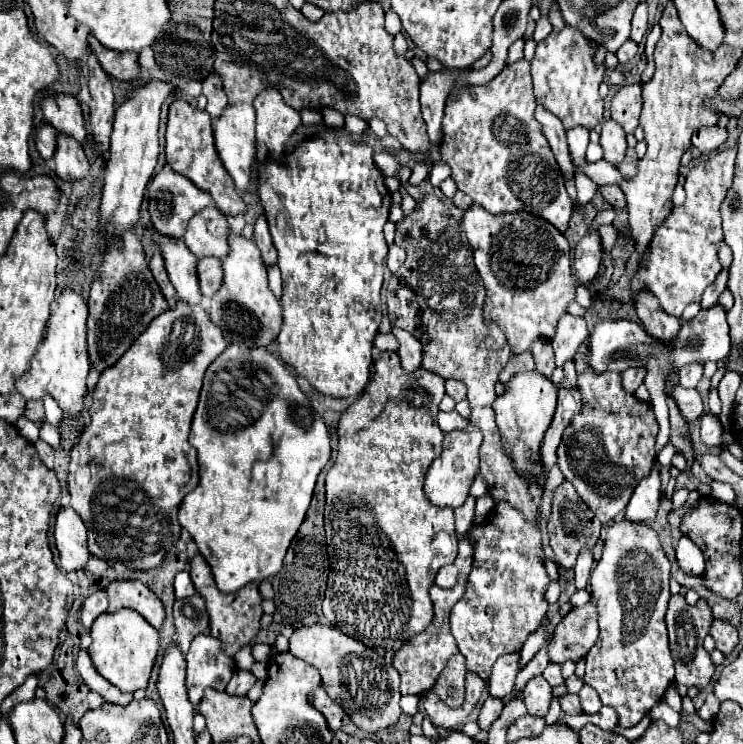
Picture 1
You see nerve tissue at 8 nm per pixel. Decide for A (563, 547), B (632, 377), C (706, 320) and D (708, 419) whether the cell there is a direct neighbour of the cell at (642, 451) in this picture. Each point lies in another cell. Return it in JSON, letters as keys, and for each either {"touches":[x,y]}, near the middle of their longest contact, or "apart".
{"A":{"touches":[583,501]},"B":{"touches":[622,387]},"C":{"touches":[592,368]},"D":"apart"}

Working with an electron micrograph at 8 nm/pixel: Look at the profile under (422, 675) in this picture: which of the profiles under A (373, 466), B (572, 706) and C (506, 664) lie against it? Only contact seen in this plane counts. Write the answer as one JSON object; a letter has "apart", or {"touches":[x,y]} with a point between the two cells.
{"A":{"touches":[427,626]},"B":"apart","C":"apart"}

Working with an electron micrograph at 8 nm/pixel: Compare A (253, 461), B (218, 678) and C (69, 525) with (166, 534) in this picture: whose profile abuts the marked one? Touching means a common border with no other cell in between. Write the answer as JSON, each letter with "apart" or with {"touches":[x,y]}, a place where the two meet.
{"A":{"touches":[184,497]},"B":"apart","C":{"touches":[85,527]}}

